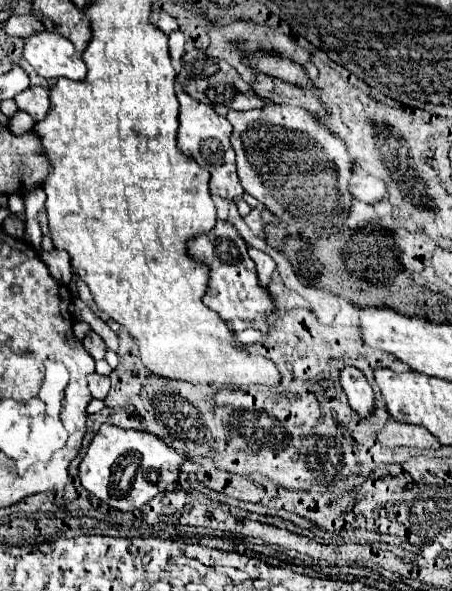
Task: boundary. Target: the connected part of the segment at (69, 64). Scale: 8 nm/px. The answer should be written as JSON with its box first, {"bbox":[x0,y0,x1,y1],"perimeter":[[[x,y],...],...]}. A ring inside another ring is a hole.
{"bbox":[23,30,87,80],"perimeter":[[[43,30],[39,34],[31,34],[25,40],[23,56],[39,76],[49,80],[57,80],[61,76],[83,80],[87,74],[87,68],[73,44],[57,32]]]}

